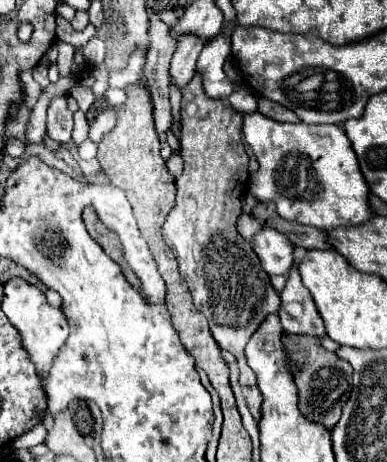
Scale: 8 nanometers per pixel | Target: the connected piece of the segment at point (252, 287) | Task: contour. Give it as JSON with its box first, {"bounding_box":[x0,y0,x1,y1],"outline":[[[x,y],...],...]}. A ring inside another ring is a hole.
{"bounding_box":[162,76,280,386],"outline":[[[194,76],[182,90],[182,158],[184,158],[184,172],[176,180],[176,206],[168,214],[162,234],[168,244],[168,248],[176,254],[178,268],[182,278],[188,282],[194,306],[206,316],[210,324],[210,332],[218,346],[222,350],[228,350],[236,356],[238,368],[240,368],[240,384],[242,386],[254,386],[256,378],[250,366],[244,358],[244,346],[250,340],[250,336],[256,332],[260,322],[272,314],[278,312],[280,298],[274,292],[268,274],[260,268],[260,262],[250,246],[238,232],[236,232],[236,220],[242,214],[240,210],[240,194],[244,192],[246,180],[248,180],[248,154],[242,142],[242,114],[228,108],[222,100],[206,98],[202,92],[202,80],[200,76]]]}

